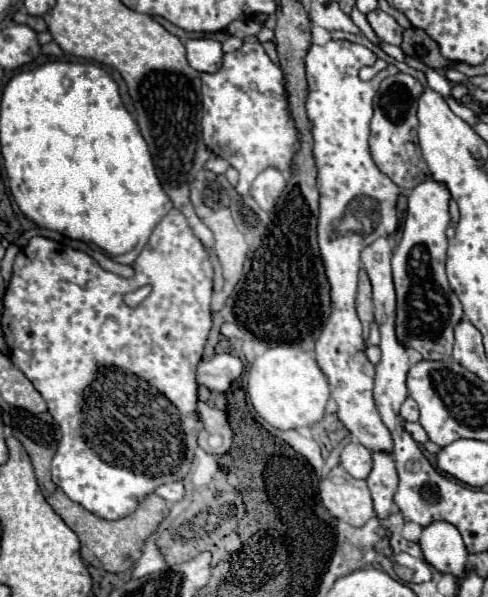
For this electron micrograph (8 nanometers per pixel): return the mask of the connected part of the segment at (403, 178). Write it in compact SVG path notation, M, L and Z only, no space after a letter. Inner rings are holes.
M397 73L381 81L381 87L373 99L375 115L371 119L371 137L369 147L375 165L403 191L411 191L429 175L429 167L421 157L417 141L417 99L423 91L423 85L411 75Z

